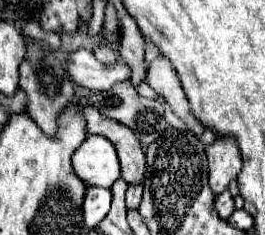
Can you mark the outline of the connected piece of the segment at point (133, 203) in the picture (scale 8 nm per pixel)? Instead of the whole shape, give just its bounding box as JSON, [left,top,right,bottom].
[126,185,142,209]

